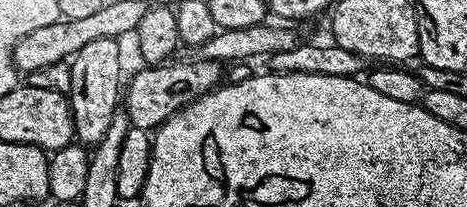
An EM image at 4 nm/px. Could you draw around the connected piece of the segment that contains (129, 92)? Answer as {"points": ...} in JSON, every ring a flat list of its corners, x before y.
{"points":[[189,58,189,60,176,60,173,59,171,62,165,62,163,64,153,64,151,66,140,66,140,69,137,70,136,73,133,74,132,77,127,77,126,80,126,87,123,89,122,92,122,111,128,115,128,122,129,125,133,128,146,128,149,130,155,130,160,127,164,121,169,120,175,112,182,111,187,104,192,104,196,101,200,96,204,96,207,92,212,91,214,88,221,87,222,84,222,64,221,61,218,60,197,60,195,58]]}

